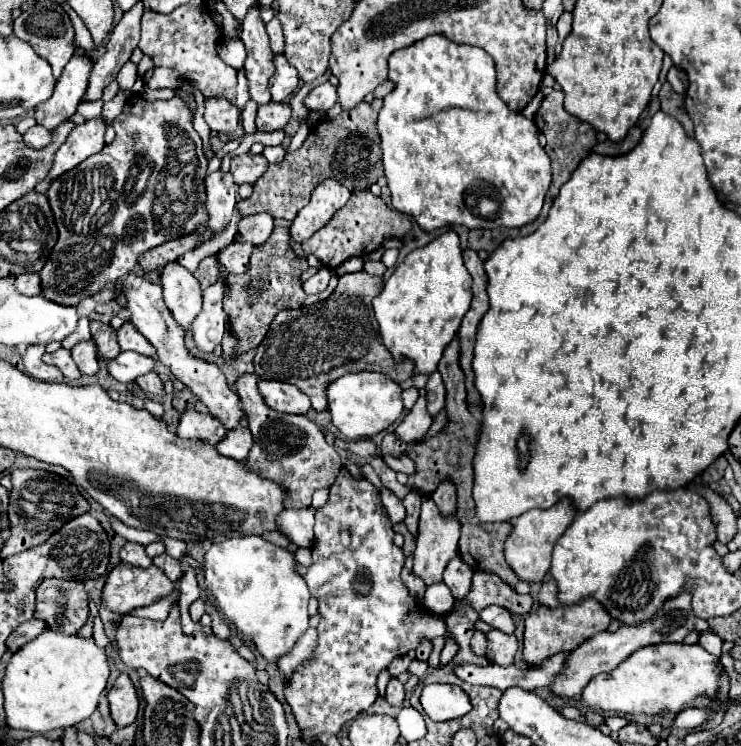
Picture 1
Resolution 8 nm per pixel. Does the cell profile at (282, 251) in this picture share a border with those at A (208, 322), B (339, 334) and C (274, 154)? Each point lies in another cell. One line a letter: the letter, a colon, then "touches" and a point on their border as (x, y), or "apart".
A: touches (223, 305)
B: touches (273, 319)
C: apart

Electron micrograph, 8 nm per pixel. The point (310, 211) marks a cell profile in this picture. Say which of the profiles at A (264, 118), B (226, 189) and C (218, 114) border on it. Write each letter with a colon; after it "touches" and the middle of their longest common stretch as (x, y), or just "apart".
A: apart
B: apart
C: apart

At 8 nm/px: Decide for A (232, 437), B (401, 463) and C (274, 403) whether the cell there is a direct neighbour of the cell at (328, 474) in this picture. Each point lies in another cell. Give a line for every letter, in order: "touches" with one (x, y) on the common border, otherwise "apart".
A: touches (252, 442)
B: apart
C: touches (274, 409)

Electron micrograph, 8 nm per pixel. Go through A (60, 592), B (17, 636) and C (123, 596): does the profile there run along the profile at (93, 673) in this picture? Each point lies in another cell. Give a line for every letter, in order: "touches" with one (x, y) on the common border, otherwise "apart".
A: touches (60, 632)
B: touches (30, 640)
C: apart

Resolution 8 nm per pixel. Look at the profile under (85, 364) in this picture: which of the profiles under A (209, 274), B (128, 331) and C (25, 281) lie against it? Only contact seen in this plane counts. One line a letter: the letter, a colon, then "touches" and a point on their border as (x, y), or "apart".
A: apart
B: apart
C: apart

